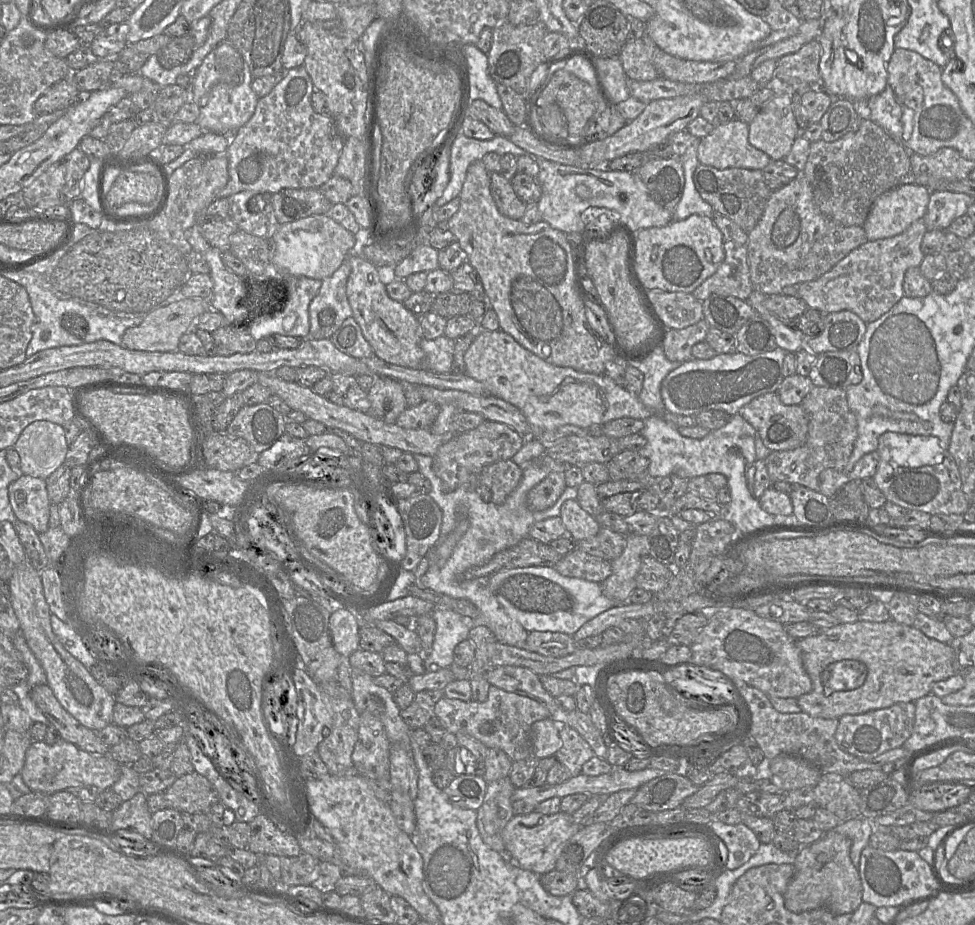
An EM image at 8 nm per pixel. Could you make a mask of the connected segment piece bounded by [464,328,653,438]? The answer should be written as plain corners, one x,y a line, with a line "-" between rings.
478,328
464,355
464,362
466,375
481,382
490,395
514,405
522,412
534,438
564,425
589,428
604,426
624,417
645,420
653,415
638,396
617,385
606,374
579,372
550,364
501,329
491,331

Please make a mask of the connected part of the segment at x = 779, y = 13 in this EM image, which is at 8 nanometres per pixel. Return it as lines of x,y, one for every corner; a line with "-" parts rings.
776,2
774,7
761,18
769,24
771,33
757,44
757,49
773,45
795,35
802,23
799,17
782,7
779,2

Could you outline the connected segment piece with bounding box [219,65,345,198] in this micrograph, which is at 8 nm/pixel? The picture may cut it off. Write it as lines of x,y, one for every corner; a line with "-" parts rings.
304,65
285,72
283,79
266,96
258,99
251,119
230,136
226,150
228,157
229,181
220,191
219,197
229,198
241,191
274,194
288,188
320,188
333,175
344,145
331,116
314,111
311,95
315,90

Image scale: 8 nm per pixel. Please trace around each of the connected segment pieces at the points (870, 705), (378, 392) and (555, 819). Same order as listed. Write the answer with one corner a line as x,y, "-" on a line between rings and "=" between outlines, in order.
889,619
886,622
856,621
837,626
797,640
804,668
813,688
798,697
804,713
825,719
839,719
844,715
863,714
871,710
888,708
897,703
909,703
931,693
932,685
956,674
952,647
927,637
913,625
903,625
=
379,376
368,392
369,414
385,422
396,423
399,415
408,407
404,385
393,378
=
537,811
513,815
502,830
505,850
510,859
519,867
543,875
553,869
565,842
582,826
575,823
572,816
559,811
545,815

